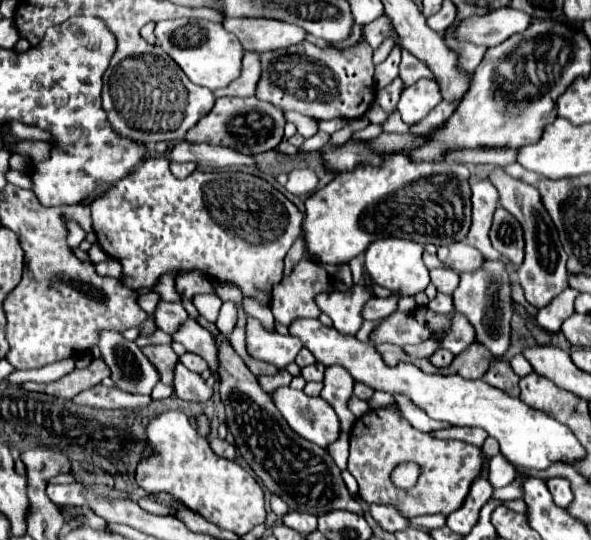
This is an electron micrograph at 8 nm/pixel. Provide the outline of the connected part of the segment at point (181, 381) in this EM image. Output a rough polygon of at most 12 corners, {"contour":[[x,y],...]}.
{"contour":[[181,363],[175,369],[175,395],[205,403],[213,387]]}

